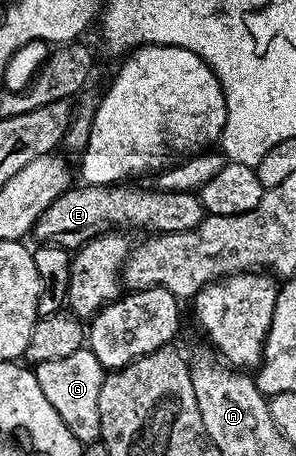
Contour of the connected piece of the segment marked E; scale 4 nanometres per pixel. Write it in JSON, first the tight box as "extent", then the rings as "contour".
{"extent":[33,183,204,251],"contour":[[[135,183],[118,185],[85,185],[66,189],[37,219],[33,230],[36,242],[56,245],[68,251],[79,249],[94,237],[111,231],[144,229],[144,234],[193,231],[204,219],[198,192],[186,189],[138,189]]]}

